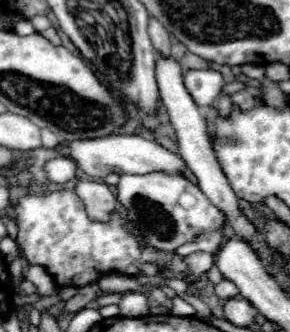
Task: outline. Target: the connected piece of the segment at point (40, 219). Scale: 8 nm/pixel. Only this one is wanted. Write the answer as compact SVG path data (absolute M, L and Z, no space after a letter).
M50 192L24 196L16 206L18 244L30 264L44 266L58 286L86 286L108 272L140 276L140 262L154 262L160 268L168 264L174 272L188 272L188 266L174 252L140 248L138 240L124 228L118 212L106 224L92 222L76 192Z

